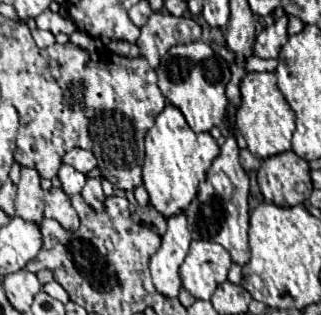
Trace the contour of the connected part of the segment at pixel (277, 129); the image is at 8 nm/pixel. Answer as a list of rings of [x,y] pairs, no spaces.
[[[247,73],[245,75],[245,79],[241,81],[241,107],[237,111],[237,129],[245,137],[247,149],[257,159],[267,159],[267,157],[273,157],[291,149],[291,133],[295,131],[295,113],[291,111],[281,91],[277,89],[275,73]]]

